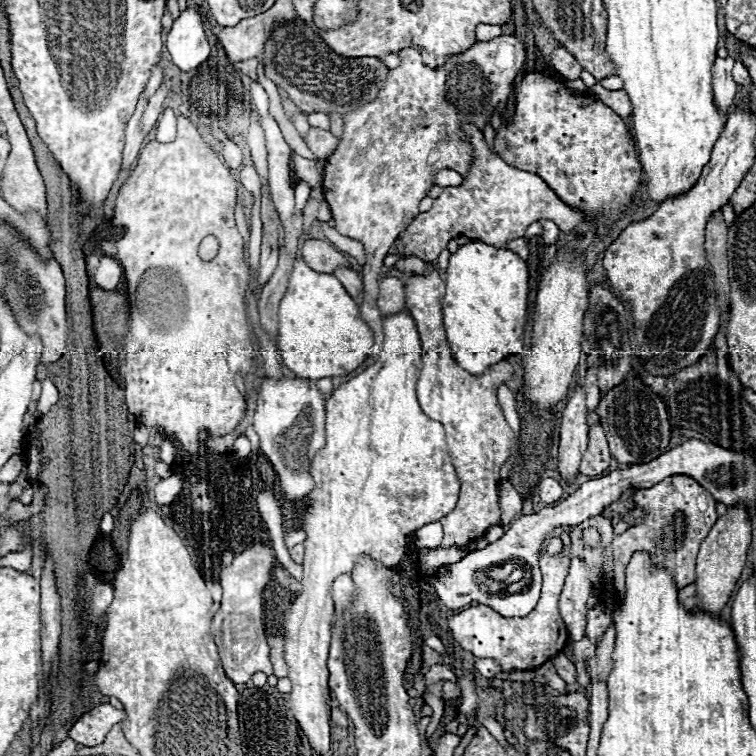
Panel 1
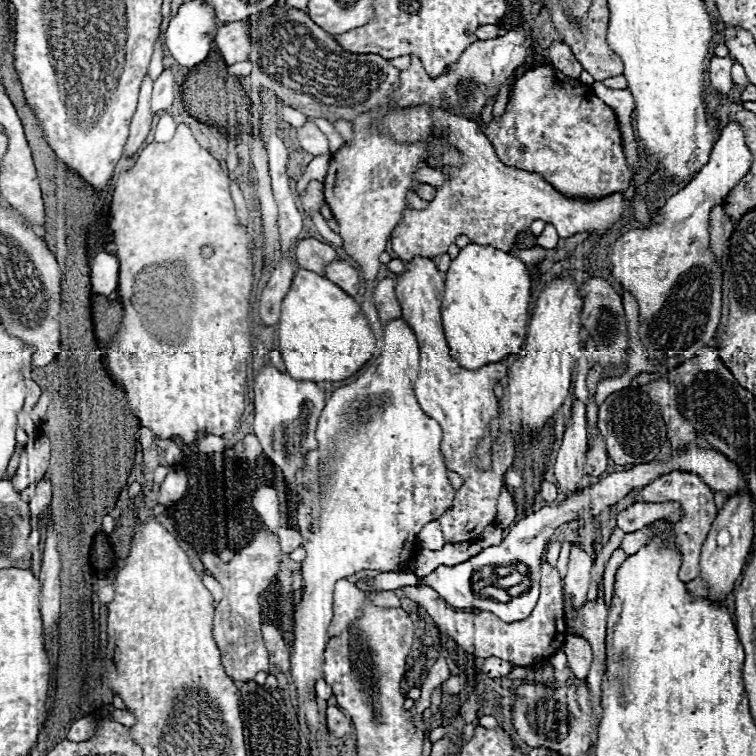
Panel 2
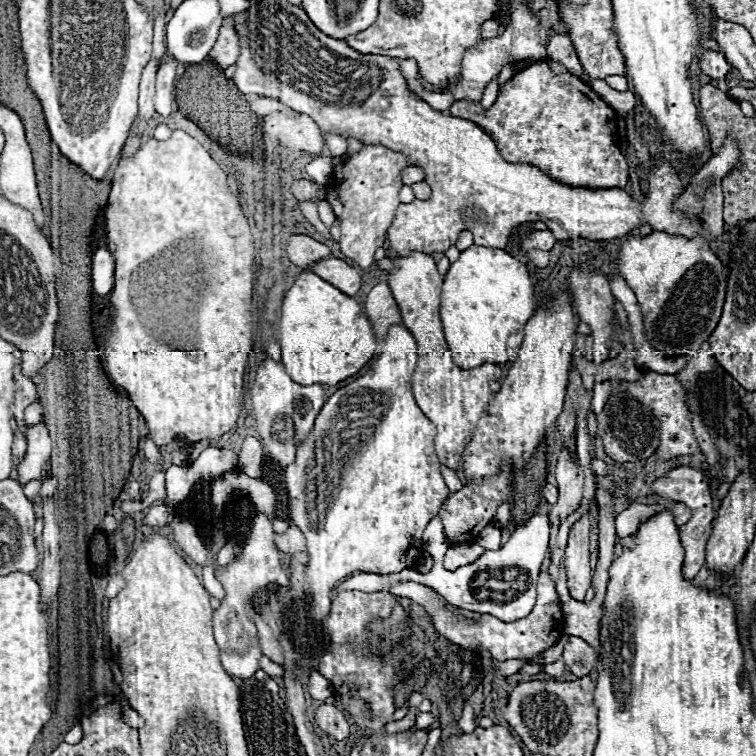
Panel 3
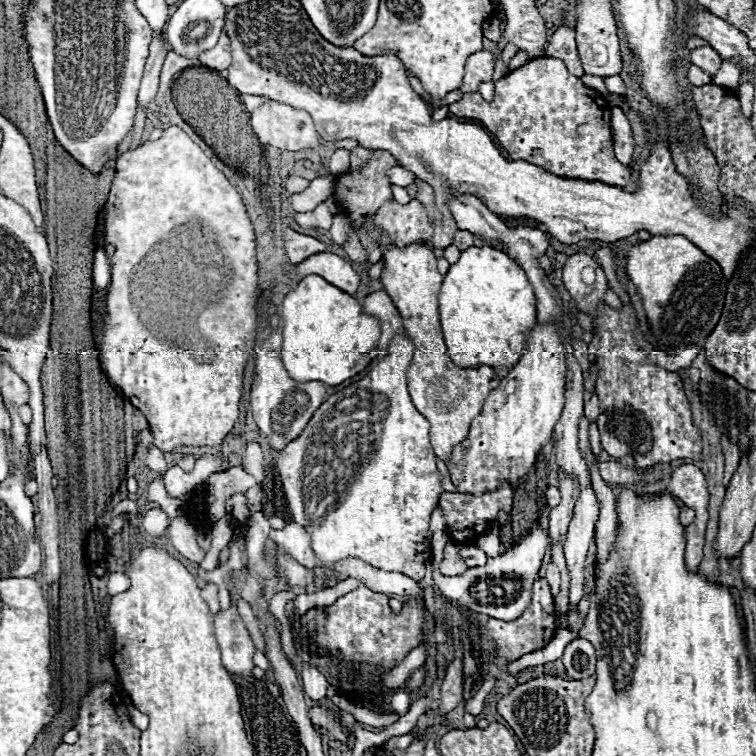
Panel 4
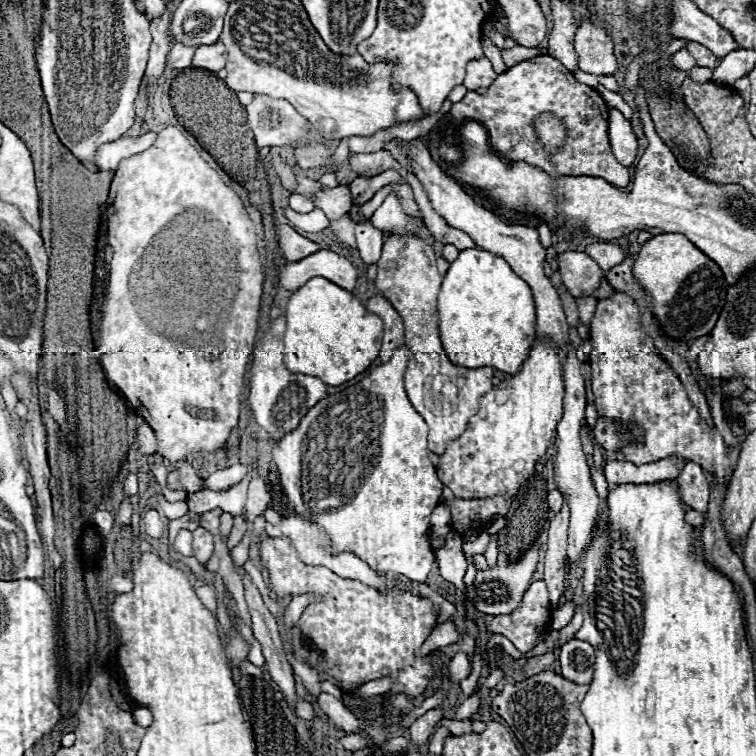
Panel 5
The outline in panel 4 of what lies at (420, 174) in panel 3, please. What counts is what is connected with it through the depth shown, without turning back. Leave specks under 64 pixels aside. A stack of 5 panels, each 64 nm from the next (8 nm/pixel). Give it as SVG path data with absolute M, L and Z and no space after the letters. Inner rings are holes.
M402 166L392 168L392 170L388 172L388 176L390 176L390 182L396 184L396 186L410 186L410 184L414 182L414 178L416 178L414 172L410 172L410 170L402 168Z

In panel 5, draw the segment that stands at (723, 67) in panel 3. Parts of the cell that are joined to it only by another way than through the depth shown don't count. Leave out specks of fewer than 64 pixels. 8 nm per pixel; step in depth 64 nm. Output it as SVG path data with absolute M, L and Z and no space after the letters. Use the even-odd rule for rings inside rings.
M690 42L686 46L686 50L692 54L692 58L696 60L698 66L702 66L702 68L714 68L716 66L716 56L706 46L702 46L698 42Z

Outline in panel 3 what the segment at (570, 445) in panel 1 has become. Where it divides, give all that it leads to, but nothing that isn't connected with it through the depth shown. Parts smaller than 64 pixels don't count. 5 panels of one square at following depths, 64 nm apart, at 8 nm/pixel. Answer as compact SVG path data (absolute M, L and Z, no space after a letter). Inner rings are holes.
M562 448L556 464L556 482L558 482L558 502L550 510L552 526L560 526L560 522L570 516L582 500L582 484L584 484L584 472L582 466L574 460L572 452L568 448Z

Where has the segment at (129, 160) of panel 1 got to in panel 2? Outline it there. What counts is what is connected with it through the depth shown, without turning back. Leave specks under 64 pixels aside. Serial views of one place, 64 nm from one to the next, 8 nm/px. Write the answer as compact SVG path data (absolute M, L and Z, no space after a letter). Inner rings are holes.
M146 76L142 86L140 86L140 100L138 100L138 110L132 118L132 124L130 124L130 136L128 136L128 142L126 142L126 148L124 148L124 156L134 156L140 146L144 144L148 132L150 132L150 126L152 126L152 114L150 114L150 94L152 94L152 80Z

